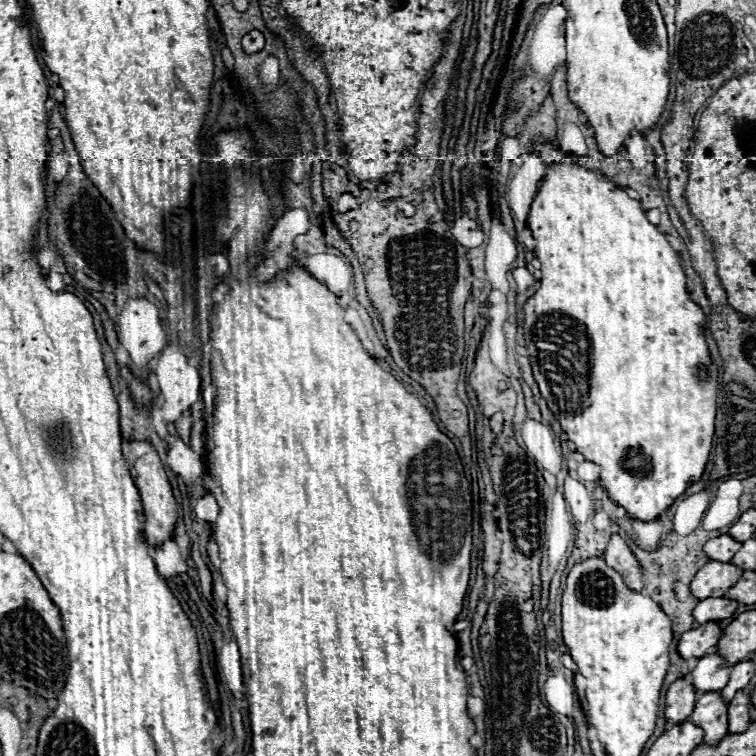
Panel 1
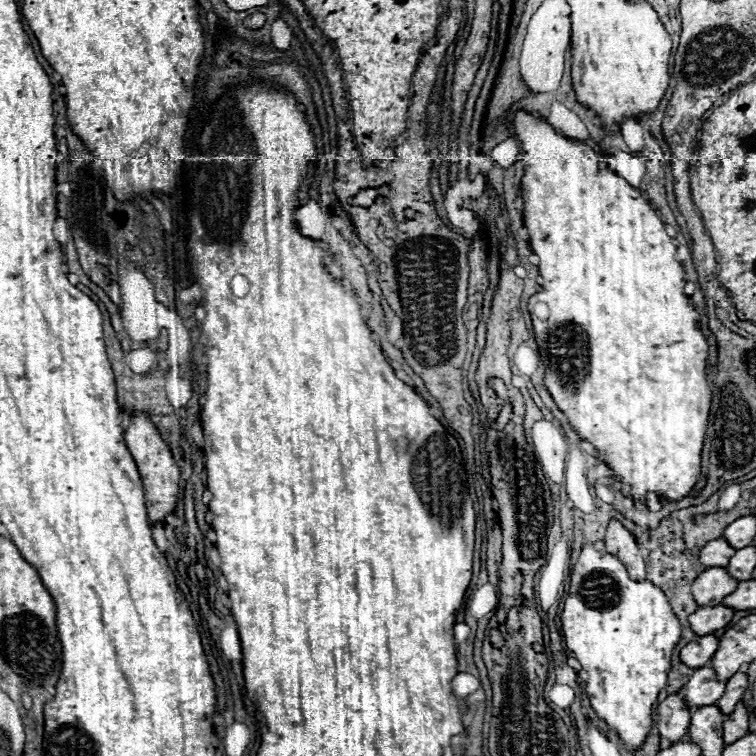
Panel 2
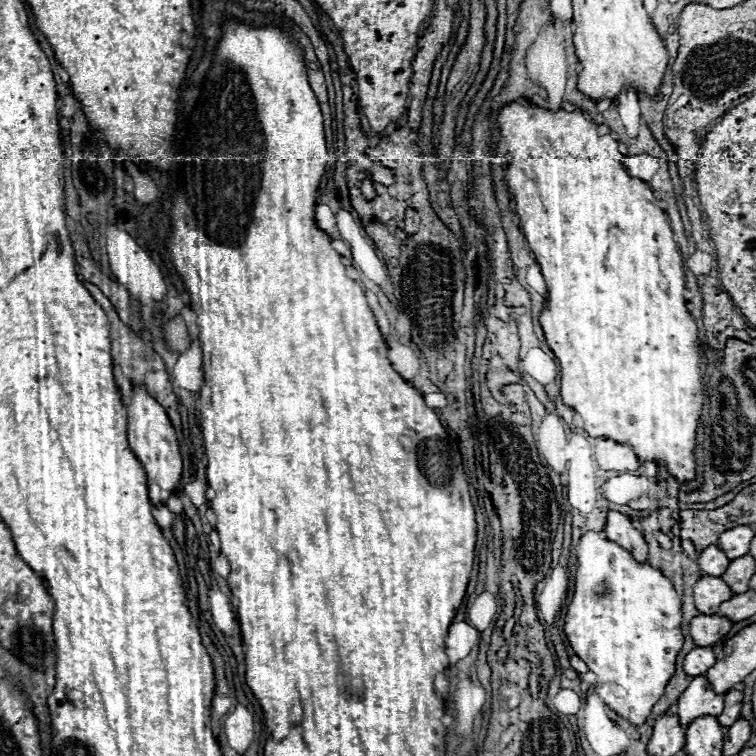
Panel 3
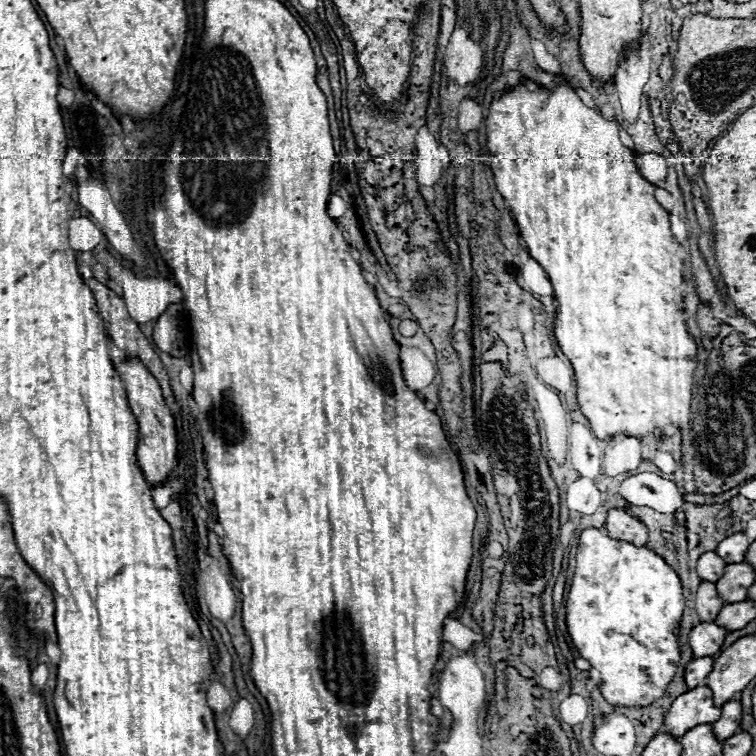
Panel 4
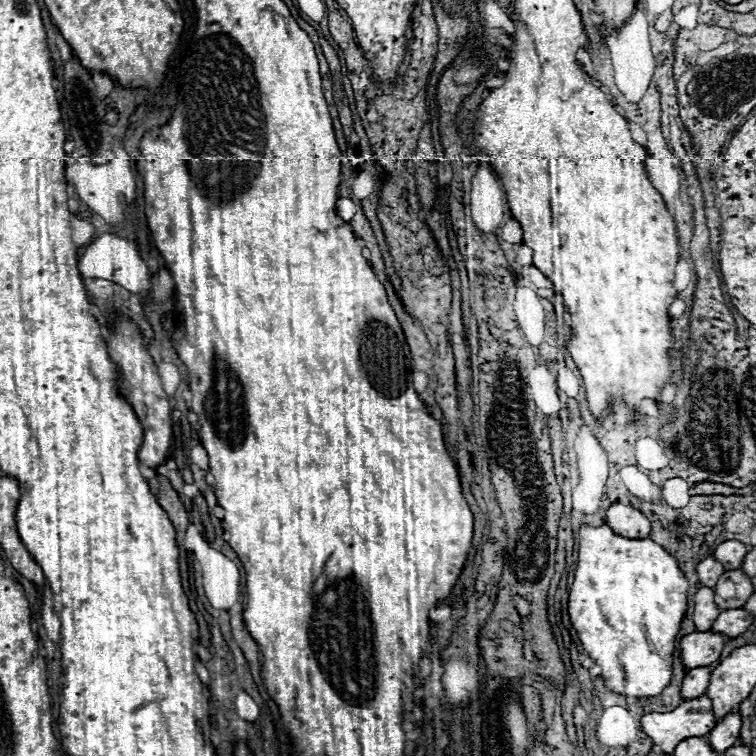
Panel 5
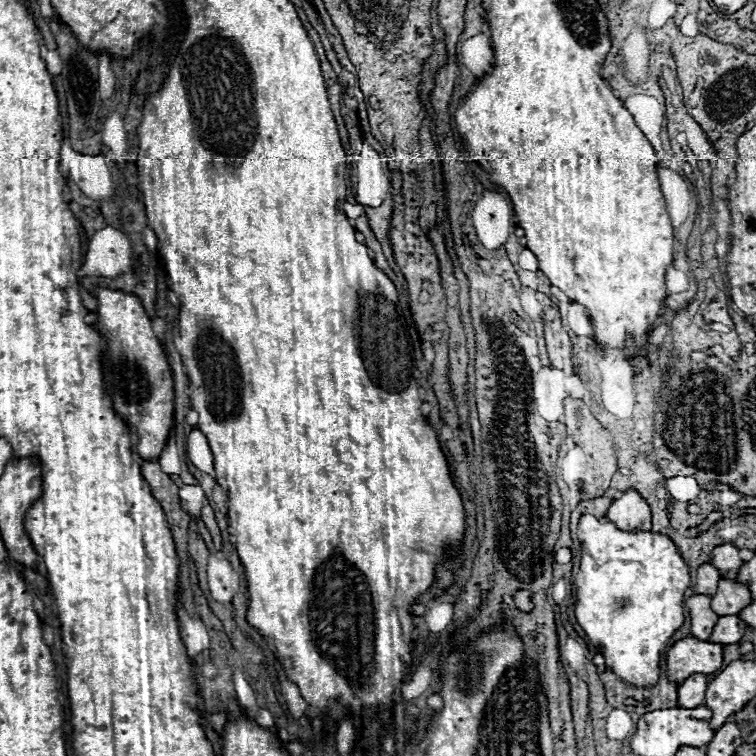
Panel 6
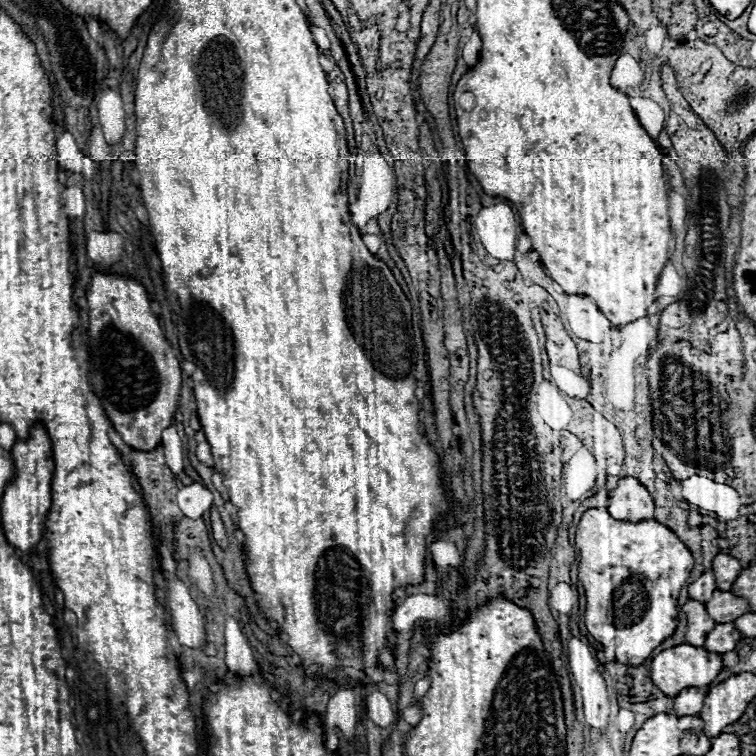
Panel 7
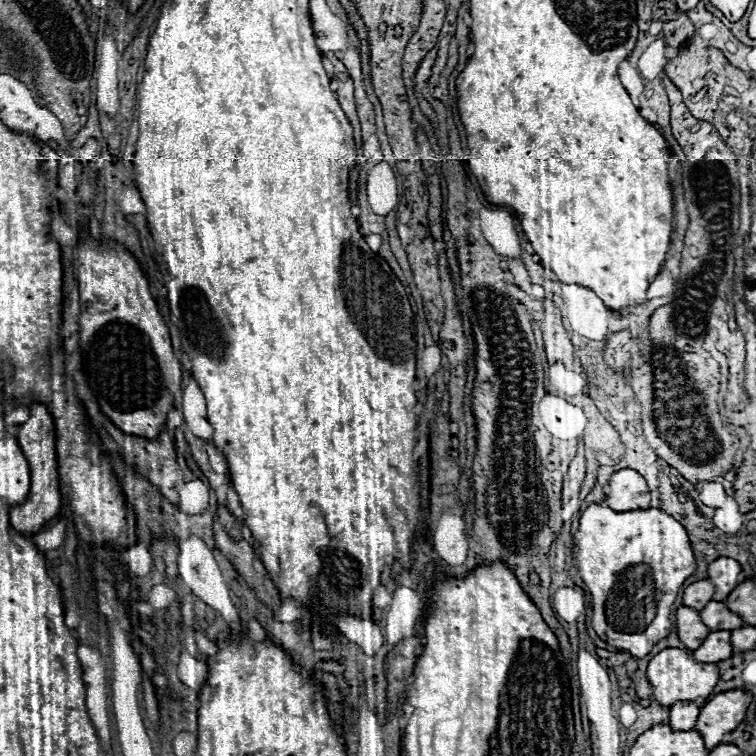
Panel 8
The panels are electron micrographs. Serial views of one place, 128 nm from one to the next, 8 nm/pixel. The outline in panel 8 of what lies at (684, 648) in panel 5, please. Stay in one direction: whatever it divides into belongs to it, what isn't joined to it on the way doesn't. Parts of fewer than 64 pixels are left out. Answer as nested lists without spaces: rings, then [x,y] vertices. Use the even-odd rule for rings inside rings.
[[[666,648],[660,654],[656,654],[648,664],[648,680],[654,688],[654,698],[662,706],[674,706],[676,702],[696,702],[706,700],[710,692],[714,690],[720,674],[716,664],[696,664],[692,660],[692,654],[680,650],[680,648]]]

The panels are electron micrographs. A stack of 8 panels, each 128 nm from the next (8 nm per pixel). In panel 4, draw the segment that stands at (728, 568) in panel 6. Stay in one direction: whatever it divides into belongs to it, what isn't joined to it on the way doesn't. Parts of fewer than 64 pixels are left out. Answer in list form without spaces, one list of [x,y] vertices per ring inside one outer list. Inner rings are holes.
[[[732,534],[718,544],[716,554],[726,564],[740,564],[740,562],[744,562],[744,554],[746,554],[748,546],[750,546],[750,542],[748,542],[746,534]]]

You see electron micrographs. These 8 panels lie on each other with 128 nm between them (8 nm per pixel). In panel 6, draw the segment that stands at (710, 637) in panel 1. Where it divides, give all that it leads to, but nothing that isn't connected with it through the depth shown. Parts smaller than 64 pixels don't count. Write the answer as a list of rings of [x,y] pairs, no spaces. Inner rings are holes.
[[[700,674],[684,680],[678,686],[678,706],[686,708],[686,710],[698,708],[704,702],[706,686],[708,686],[708,680],[706,680],[706,676],[700,676]]]

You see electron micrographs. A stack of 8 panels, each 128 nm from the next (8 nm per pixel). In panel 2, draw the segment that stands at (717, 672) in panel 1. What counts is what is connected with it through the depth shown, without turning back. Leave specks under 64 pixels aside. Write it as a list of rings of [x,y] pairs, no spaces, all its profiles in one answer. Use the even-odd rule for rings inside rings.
[[[702,666],[694,672],[694,676],[688,680],[686,688],[682,690],[682,700],[688,708],[702,708],[702,706],[714,706],[718,704],[720,696],[724,694],[724,682],[716,680],[716,674],[710,666]]]

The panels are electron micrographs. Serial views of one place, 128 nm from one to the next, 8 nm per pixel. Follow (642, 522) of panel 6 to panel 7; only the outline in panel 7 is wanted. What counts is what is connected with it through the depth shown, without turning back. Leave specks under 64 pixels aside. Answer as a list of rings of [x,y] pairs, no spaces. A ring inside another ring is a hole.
[[[634,476],[620,478],[616,488],[610,492],[608,502],[608,512],[616,520],[654,518],[654,500]]]

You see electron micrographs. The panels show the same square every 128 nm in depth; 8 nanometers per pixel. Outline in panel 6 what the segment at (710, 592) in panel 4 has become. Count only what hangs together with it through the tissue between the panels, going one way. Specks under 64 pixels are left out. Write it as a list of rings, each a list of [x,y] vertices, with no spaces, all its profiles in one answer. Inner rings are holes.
[[[696,594],[692,598],[688,598],[686,602],[688,610],[690,610],[690,618],[692,618],[692,628],[690,634],[698,640],[706,640],[718,620],[718,616],[712,612],[710,608],[710,596],[702,596]]]

